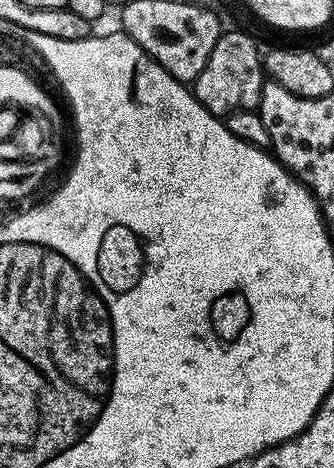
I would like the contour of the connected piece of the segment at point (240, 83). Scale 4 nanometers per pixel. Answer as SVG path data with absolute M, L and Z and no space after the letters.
M222 30L219 41L215 41L215 49L211 49L211 57L207 57L207 65L203 65L203 73L194 79L191 90L195 98L211 114L226 117L236 111L257 111L261 105L263 85L267 76L263 66L263 55L257 52L257 43L245 31Z

